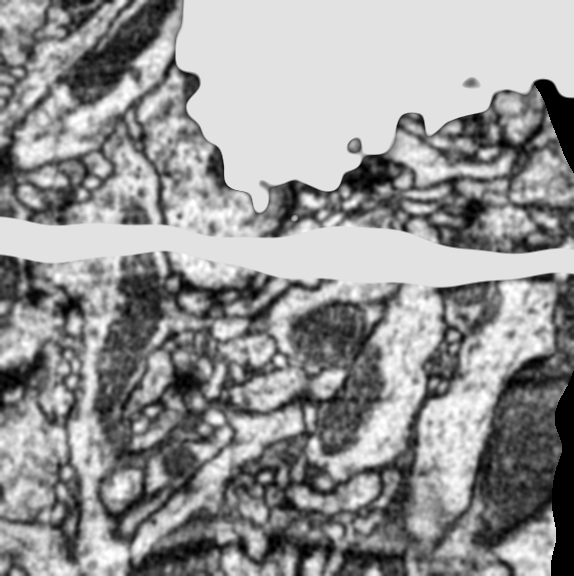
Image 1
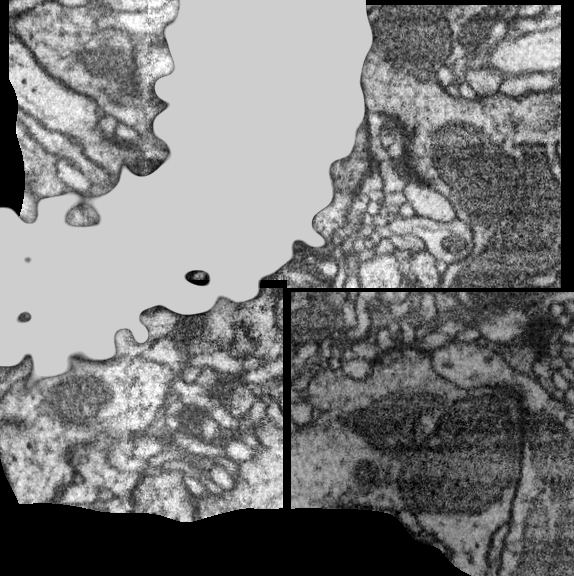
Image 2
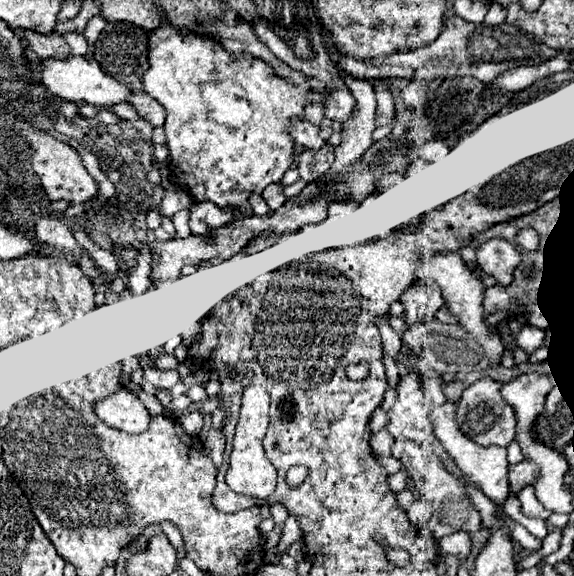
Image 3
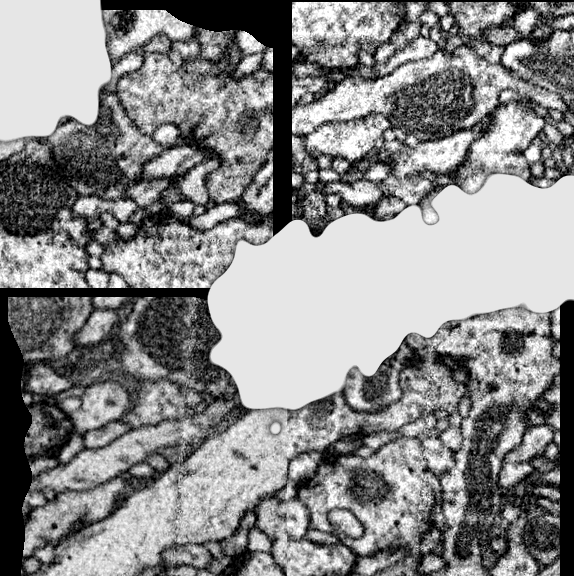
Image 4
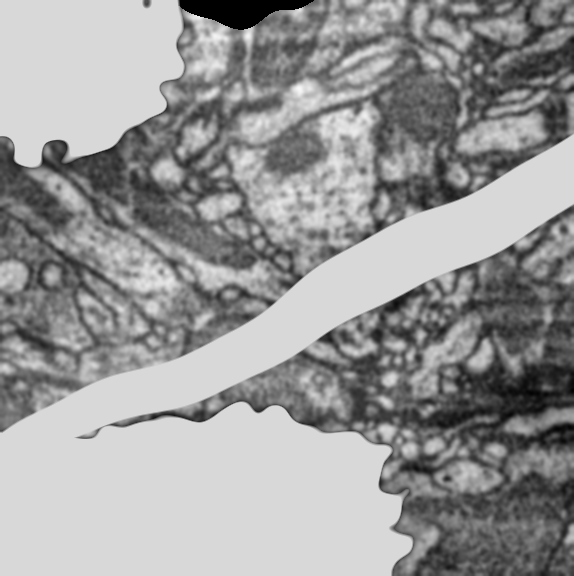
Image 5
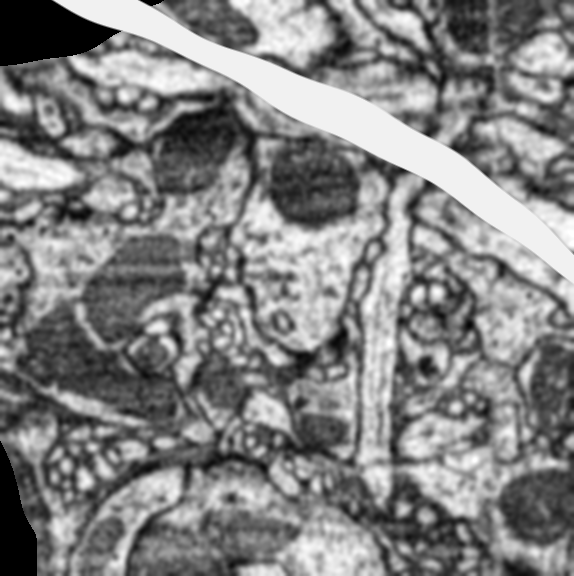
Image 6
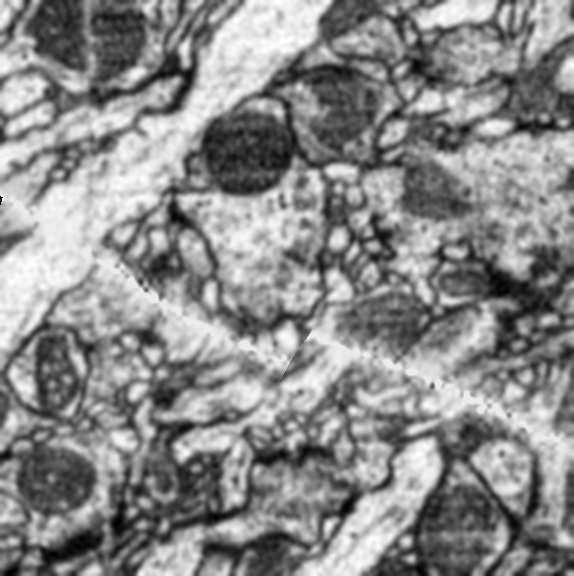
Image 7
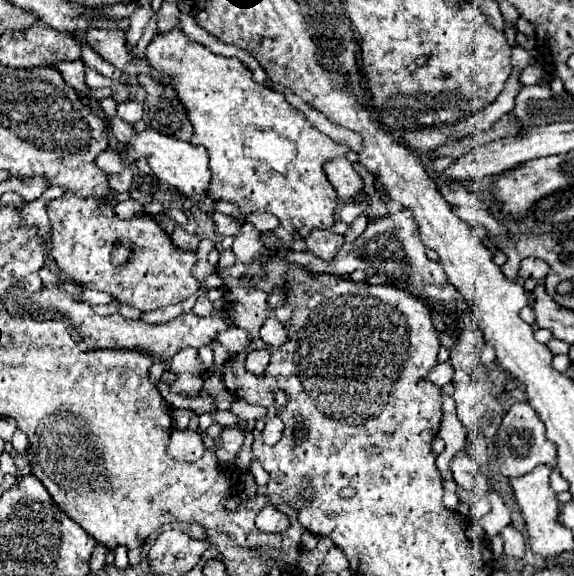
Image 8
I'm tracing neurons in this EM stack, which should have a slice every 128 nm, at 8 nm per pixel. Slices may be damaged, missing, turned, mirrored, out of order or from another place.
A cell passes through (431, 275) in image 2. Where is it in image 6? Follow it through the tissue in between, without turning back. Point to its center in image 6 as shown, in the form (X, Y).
(96, 280)

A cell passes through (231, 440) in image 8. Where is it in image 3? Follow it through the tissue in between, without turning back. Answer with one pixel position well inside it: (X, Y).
(193, 424)

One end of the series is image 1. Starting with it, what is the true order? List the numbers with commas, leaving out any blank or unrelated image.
1, 4, 7, 6, 2, 5, 3, 8

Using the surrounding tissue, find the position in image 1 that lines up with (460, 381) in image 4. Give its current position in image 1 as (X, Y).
(84, 317)

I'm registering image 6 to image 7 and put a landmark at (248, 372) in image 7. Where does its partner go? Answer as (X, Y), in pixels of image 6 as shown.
(347, 407)

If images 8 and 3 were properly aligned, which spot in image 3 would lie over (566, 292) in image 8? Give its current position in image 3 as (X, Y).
(522, 276)

